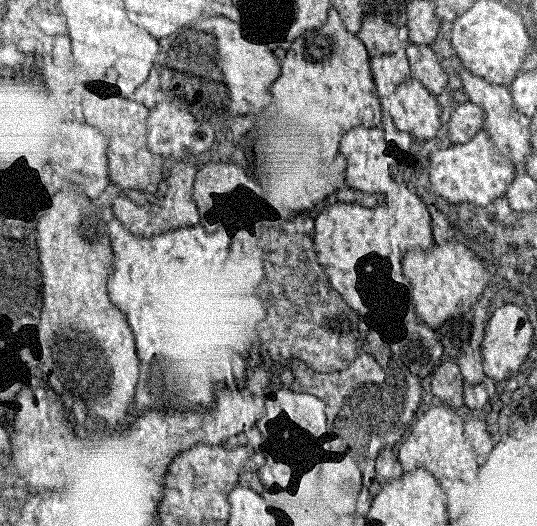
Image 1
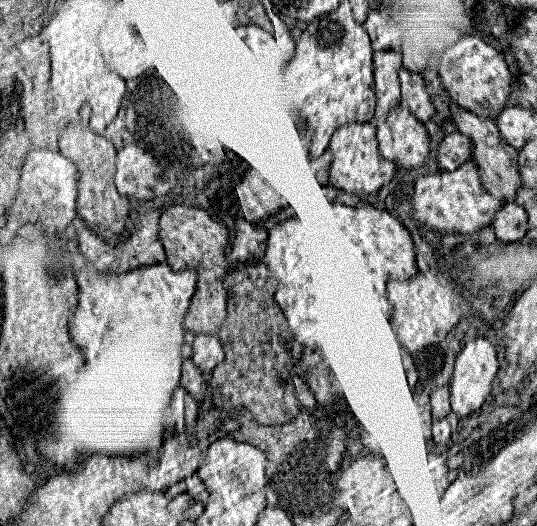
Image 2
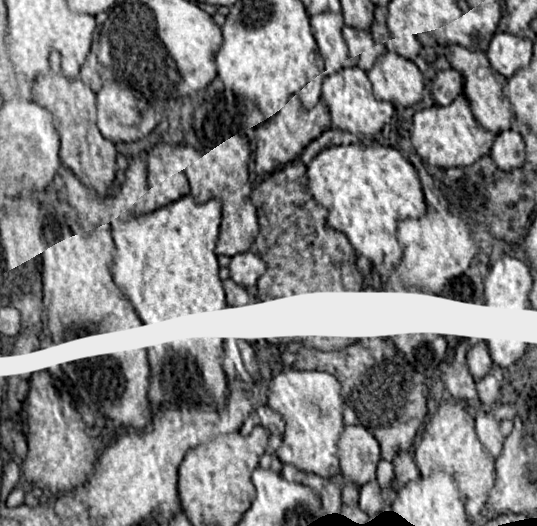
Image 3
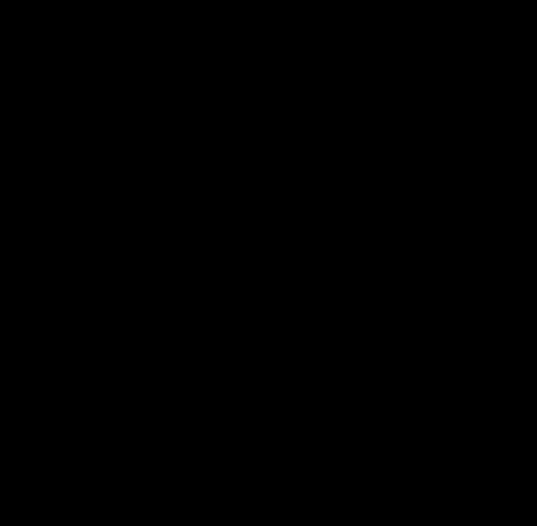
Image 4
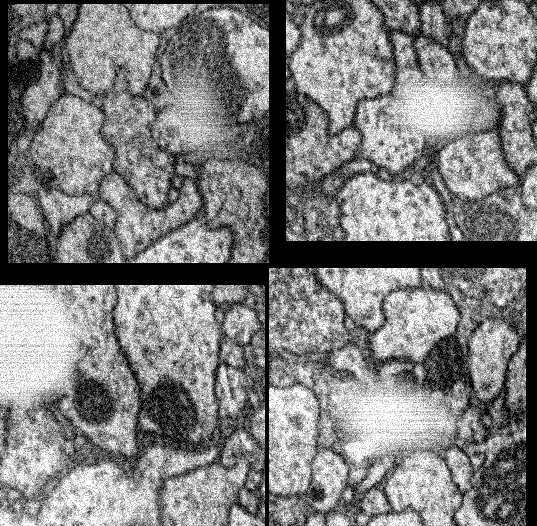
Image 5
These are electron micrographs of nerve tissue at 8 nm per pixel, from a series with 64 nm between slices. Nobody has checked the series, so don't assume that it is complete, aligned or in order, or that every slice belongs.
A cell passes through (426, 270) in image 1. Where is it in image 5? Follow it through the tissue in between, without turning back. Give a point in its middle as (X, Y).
(415, 319)

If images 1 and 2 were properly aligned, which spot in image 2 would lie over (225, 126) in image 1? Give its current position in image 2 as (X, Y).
(186, 171)

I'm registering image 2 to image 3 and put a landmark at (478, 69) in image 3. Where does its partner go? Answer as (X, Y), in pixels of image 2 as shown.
(487, 137)

